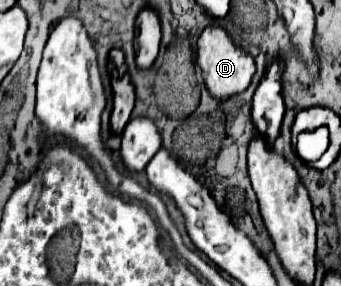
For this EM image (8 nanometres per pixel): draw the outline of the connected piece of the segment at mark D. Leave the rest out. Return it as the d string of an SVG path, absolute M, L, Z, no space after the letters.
M210 25L202 31L202 35L198 37L198 53L196 53L198 65L202 69L202 77L206 81L208 91L216 97L216 99L228 99L232 95L242 93L254 75L254 59L248 51L244 51L242 47L238 47L232 37L218 25Z

